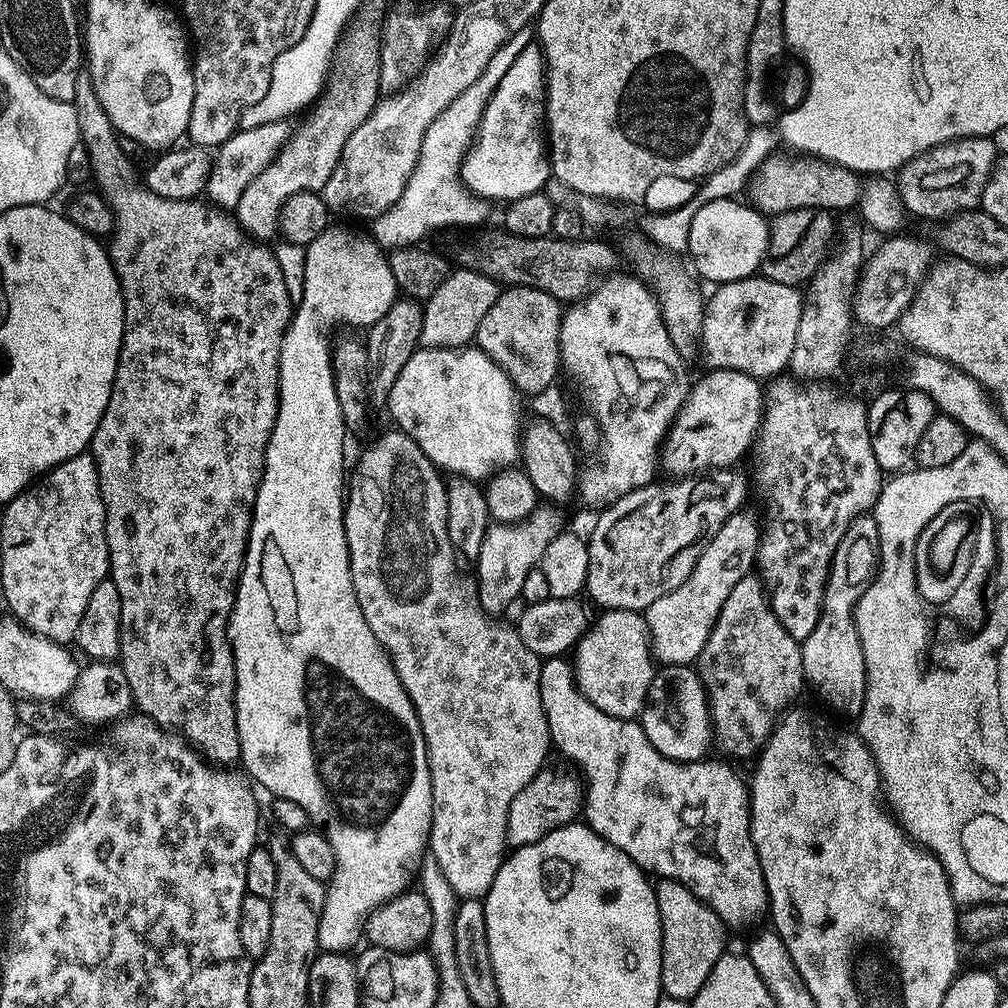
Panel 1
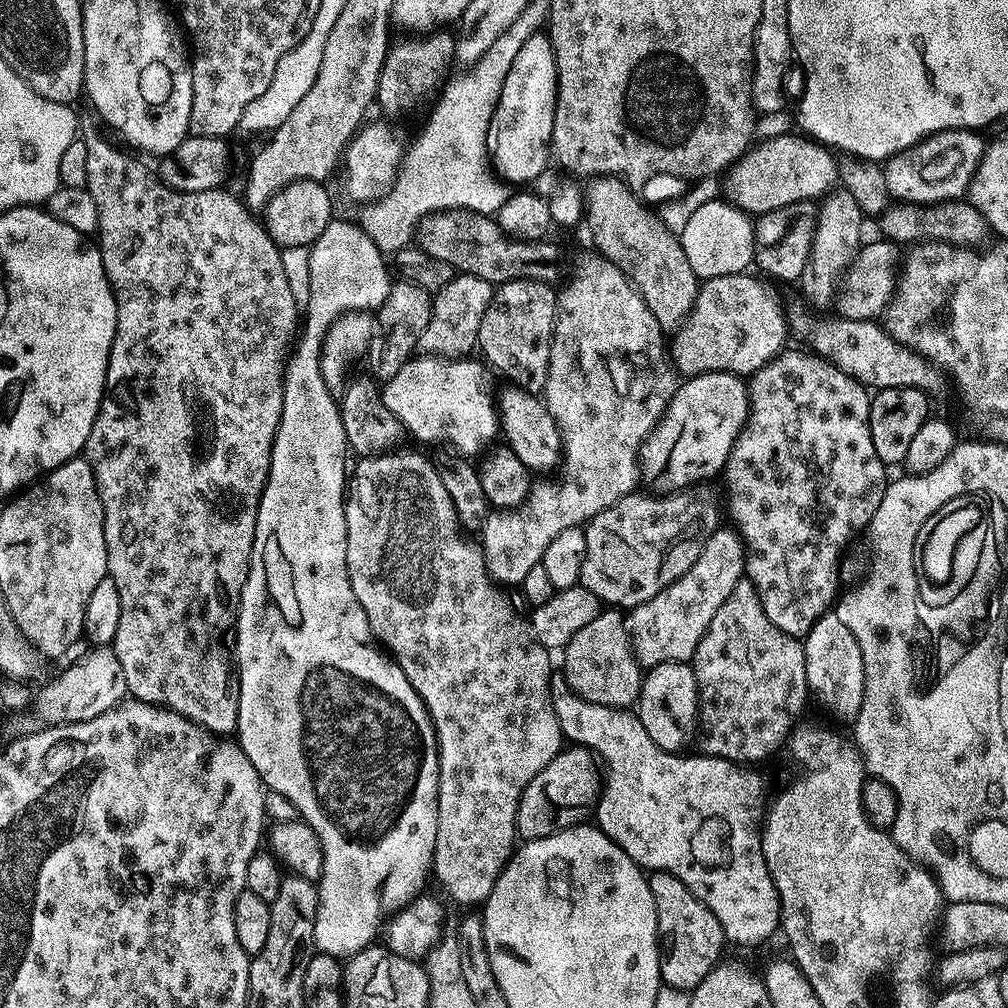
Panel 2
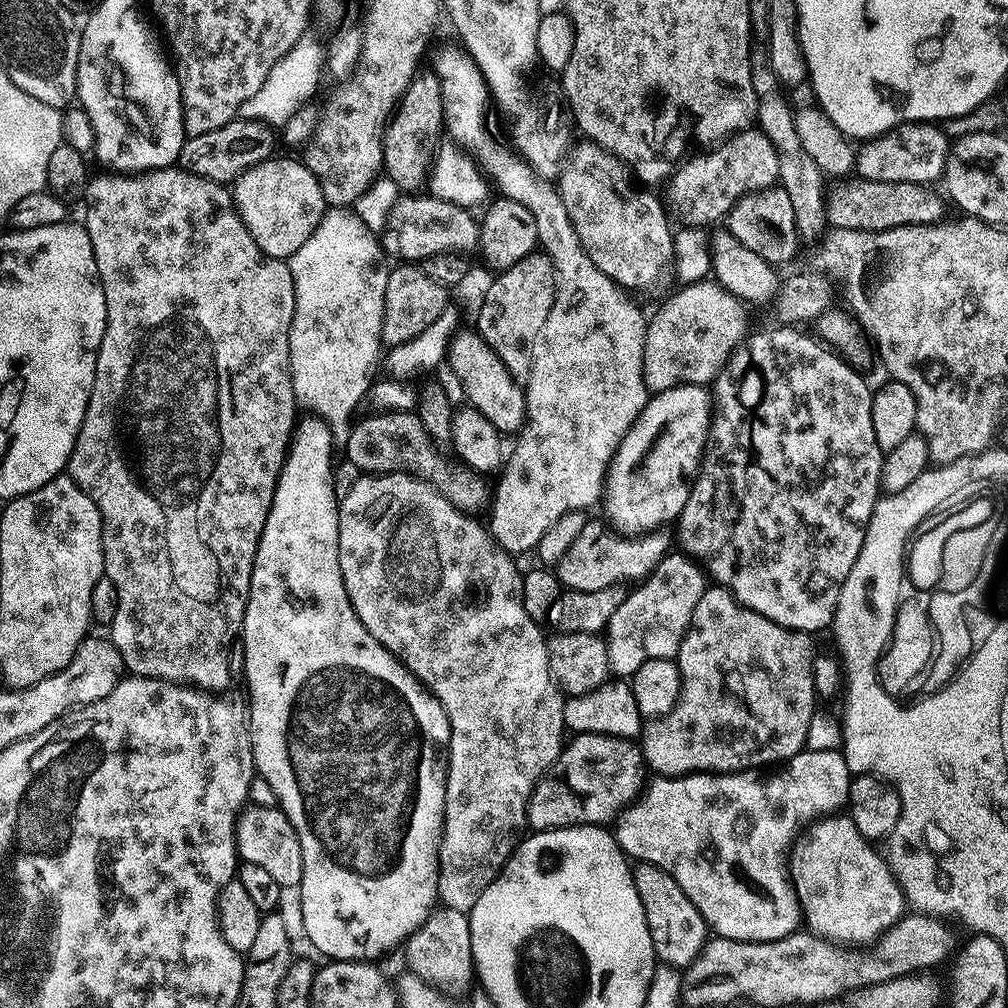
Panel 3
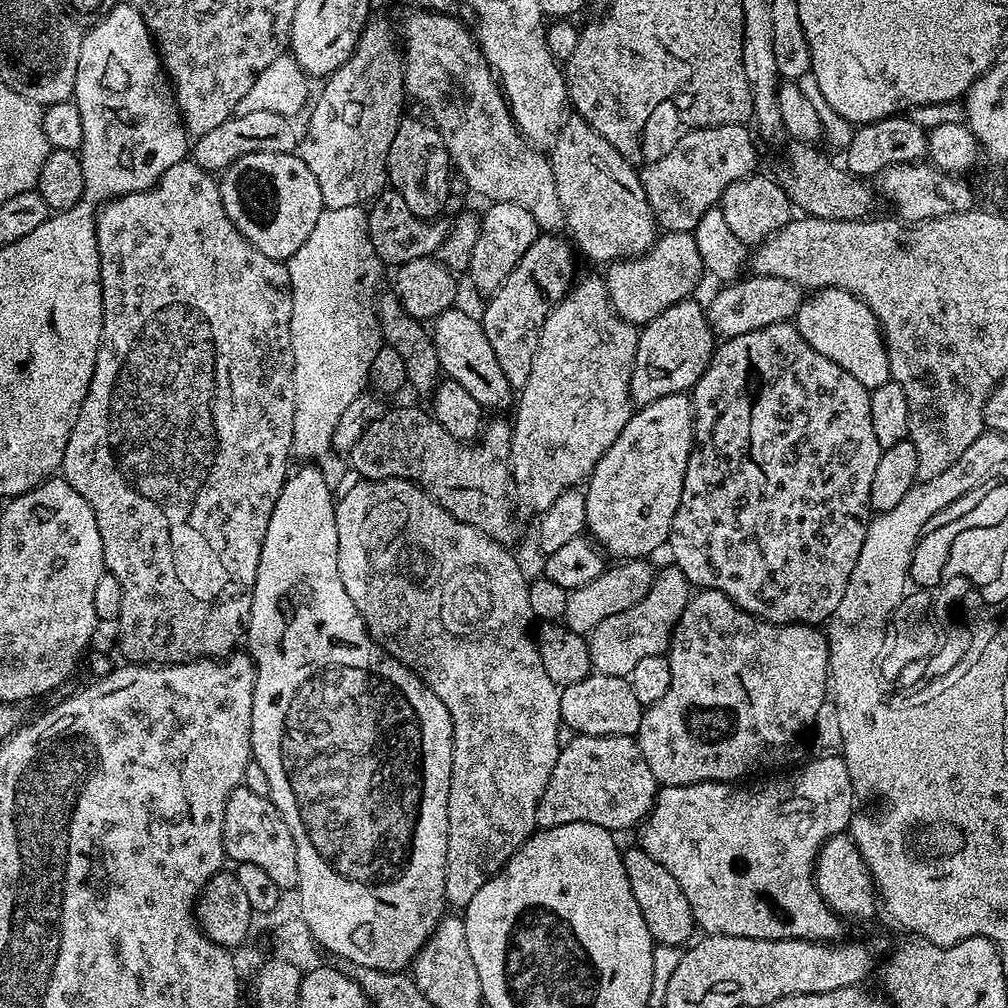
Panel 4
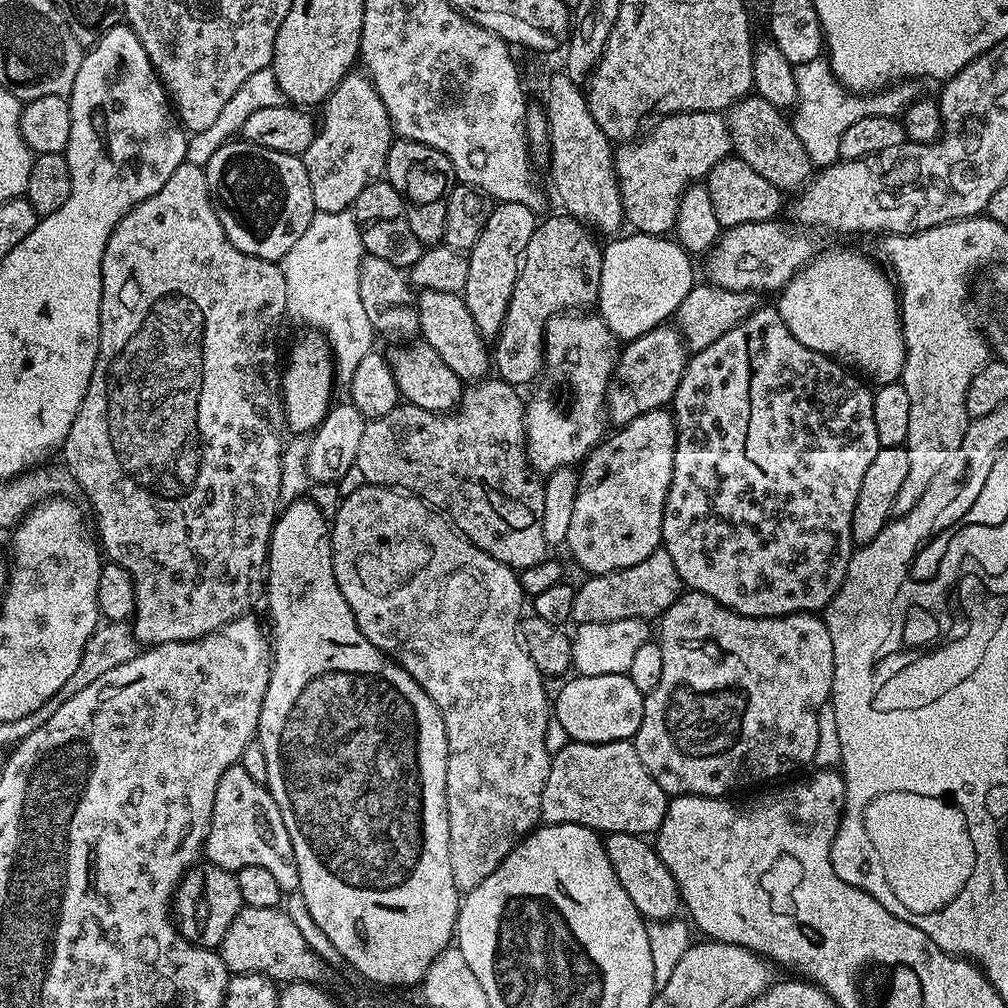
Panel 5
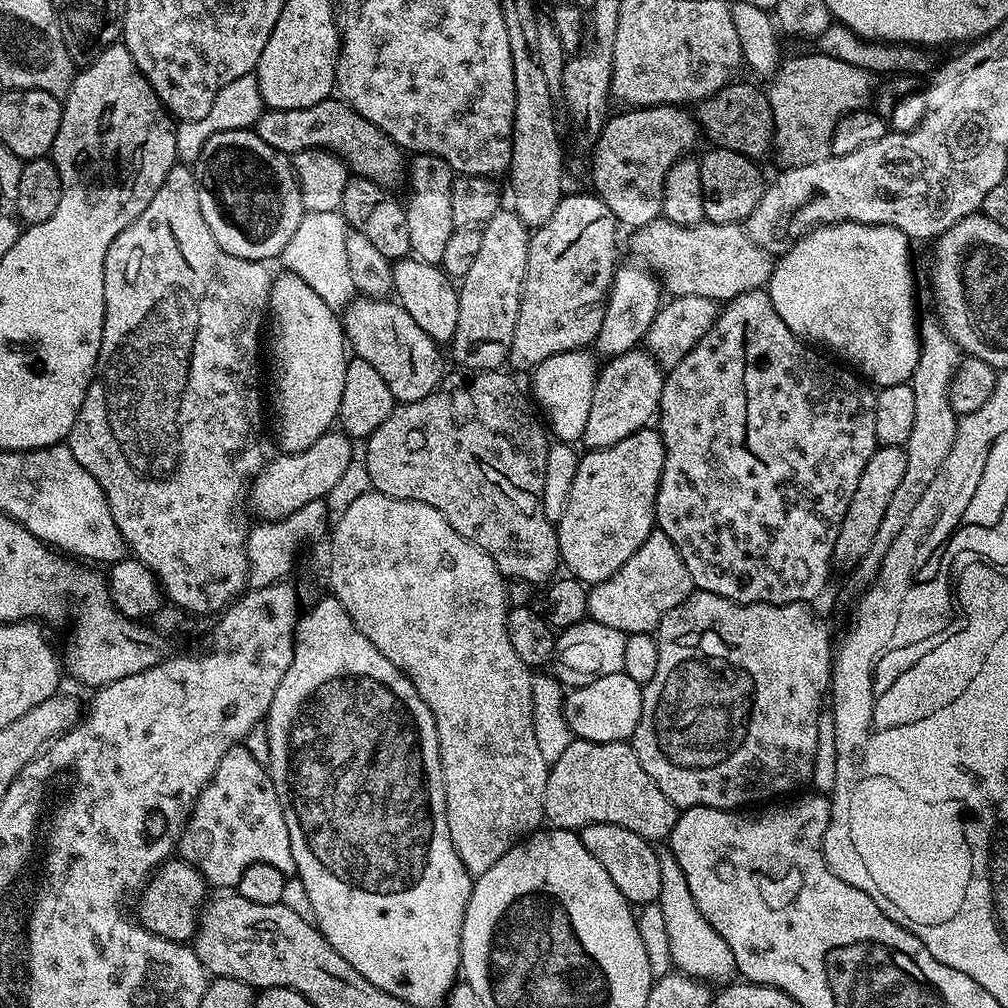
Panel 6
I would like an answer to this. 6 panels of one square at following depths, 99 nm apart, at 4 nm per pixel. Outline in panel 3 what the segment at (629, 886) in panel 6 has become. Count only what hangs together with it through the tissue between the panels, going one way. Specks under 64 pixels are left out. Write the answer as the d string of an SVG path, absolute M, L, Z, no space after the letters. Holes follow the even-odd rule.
M640 862L635 865L632 877L638 898L642 898L642 910L646 914L646 926L650 926L650 938L654 942L657 961L677 970L687 969L710 939L707 922L702 914L698 914L694 902L686 898L682 886L678 886L678 882L674 882L666 870Z

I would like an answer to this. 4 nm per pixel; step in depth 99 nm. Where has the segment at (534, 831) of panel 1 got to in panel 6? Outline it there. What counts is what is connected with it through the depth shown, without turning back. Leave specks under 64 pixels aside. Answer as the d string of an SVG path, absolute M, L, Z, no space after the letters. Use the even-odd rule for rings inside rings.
M593 738L591 740L573 739L566 751L551 764L546 778L546 794L544 795L544 819L553 828L579 830L588 824L606 822L614 826L626 826L626 830L634 830L634 834L643 840L657 842L667 841L674 830L674 822L678 815L675 804L671 804L658 790L658 786L642 770L642 762L638 762L638 754L634 754L631 743L619 744L616 738Z

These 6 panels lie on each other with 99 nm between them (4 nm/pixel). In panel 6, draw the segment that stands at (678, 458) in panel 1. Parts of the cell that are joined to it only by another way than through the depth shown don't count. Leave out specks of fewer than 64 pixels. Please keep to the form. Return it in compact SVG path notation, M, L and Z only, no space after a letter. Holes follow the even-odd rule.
M655 427L640 428L630 438L614 442L614 446L593 448L580 456L578 470L574 474L574 484L570 486L570 498L562 518L555 525L560 558L563 567L569 568L571 575L585 586L591 586L610 578L642 546L656 524L656 495L660 485L660 475L664 465L664 443Z

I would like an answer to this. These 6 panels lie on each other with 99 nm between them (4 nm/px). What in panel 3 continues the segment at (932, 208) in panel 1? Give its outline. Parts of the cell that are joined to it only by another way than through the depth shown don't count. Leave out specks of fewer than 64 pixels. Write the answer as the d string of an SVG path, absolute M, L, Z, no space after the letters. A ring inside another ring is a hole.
M932 122L900 124L873 140L863 141L856 154L855 171L859 179L935 185L943 177L950 153L950 140L940 128L943 127Z

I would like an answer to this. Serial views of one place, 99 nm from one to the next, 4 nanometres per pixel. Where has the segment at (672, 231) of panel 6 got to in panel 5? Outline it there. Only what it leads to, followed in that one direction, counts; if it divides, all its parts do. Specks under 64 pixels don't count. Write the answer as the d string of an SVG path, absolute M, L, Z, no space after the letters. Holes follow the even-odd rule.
M773 218L763 220L760 224L739 224L721 231L719 240L706 256L707 279L722 290L779 293L818 251L817 245L812 245L812 240L808 237L811 235L807 231L791 223L788 225L779 224L780 222Z

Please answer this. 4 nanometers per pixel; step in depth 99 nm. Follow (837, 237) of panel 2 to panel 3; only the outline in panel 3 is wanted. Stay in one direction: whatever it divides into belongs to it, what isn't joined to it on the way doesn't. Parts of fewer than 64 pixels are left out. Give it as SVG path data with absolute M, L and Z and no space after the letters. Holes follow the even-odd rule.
M767 62L753 63L752 81L756 95L756 124L780 152L779 183L786 190L786 194L790 194L790 202L794 205L797 233L803 239L805 236L808 240L820 240L830 228L824 171L820 169L818 162L814 162L814 158L810 158L810 154L806 154L806 150L802 150L802 142L794 126L793 107L789 97L782 91L780 79L772 73L772 68Z

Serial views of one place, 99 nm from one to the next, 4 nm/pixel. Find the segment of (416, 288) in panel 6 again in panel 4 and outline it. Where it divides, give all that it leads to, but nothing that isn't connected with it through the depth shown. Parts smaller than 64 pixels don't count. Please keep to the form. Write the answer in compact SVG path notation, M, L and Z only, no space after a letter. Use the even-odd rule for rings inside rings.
M460 306L447 308L431 321L430 337L436 348L441 373L447 379L458 382L458 386L462 386L462 390L466 390L474 402L478 402L485 410L492 410L513 399L514 389L510 382L506 382L506 374L502 374L502 366L498 366L498 357L494 355L494 349L486 339L484 325L477 317L475 320L470 313L463 312Z

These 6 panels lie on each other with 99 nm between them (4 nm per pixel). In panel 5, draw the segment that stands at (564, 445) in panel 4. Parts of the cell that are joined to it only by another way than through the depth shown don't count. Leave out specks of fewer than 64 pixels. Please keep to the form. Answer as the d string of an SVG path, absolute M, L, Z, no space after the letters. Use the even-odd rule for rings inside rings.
M588 314L551 316L544 327L544 368L554 379L561 380L572 391L572 401L569 402L568 408L559 408L548 396L527 401L524 409L524 448L528 451L532 470L537 474L547 474L559 468L579 465L606 436L604 400L608 397L608 383L612 380L612 371L620 360L622 344L599 314L584 315Z

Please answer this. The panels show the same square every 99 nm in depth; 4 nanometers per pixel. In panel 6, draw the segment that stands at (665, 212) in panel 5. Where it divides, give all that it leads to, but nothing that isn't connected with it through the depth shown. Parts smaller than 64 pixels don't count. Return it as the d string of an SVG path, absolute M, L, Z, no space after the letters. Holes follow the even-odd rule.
M674 104L620 111L624 112L604 121L600 137L590 149L592 184L595 195L610 206L617 225L635 230L661 215L666 174L681 156L693 151L698 125L691 111Z

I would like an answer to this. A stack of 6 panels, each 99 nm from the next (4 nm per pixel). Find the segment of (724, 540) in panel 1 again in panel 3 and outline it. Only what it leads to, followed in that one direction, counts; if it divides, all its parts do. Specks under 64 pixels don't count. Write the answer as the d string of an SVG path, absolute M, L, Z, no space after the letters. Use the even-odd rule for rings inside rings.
M669 554L650 575L639 581L633 592L629 591L624 600L610 614L606 629L608 641L608 666L617 677L630 678L642 666L654 658L671 660L679 653L680 644L688 627L692 625L694 606L702 598L710 580L705 569L687 554Z

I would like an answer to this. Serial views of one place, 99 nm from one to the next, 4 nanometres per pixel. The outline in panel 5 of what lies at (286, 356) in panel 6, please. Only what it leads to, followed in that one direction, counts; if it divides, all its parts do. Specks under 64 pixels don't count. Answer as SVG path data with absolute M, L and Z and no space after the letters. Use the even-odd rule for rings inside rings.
M308 334L292 348L292 361L287 361L282 372L282 399L284 419L289 429L296 434L311 434L323 424L329 408L334 403L332 382L334 383L334 363L332 349L325 337Z

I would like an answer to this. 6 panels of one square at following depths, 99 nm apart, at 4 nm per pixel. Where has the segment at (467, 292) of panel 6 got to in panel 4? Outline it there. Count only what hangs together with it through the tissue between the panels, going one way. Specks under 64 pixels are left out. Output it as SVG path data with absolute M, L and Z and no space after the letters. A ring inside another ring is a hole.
M492 202L480 216L480 233L474 245L474 254L470 257L467 275L472 276L472 284L483 294L491 294L502 286L506 274L518 266L522 254L530 250L536 237L541 235L540 227L530 218L530 210L514 206L514 202Z

